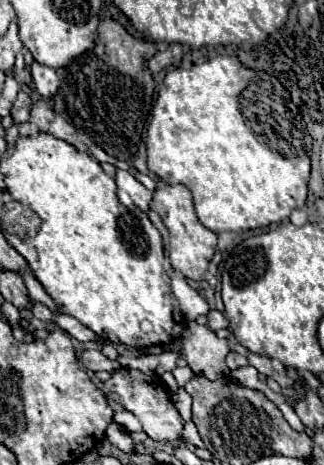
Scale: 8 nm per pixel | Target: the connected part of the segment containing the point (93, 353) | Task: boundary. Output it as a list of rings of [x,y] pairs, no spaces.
[[[85,349],[79,359],[81,359],[83,367],[89,369],[89,371],[113,371],[113,369],[121,367],[119,359],[111,361],[101,351],[97,351],[97,349]]]

